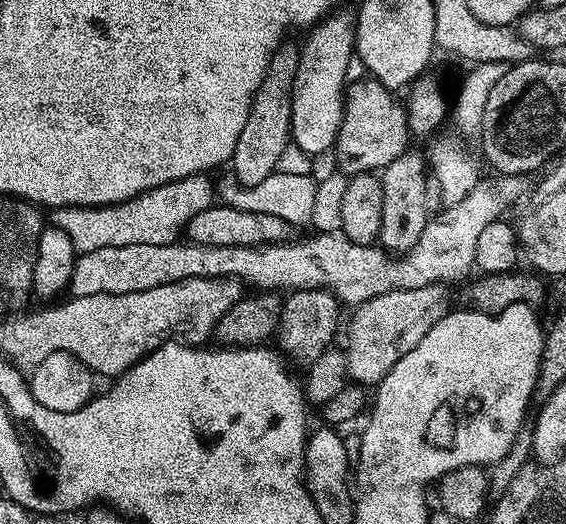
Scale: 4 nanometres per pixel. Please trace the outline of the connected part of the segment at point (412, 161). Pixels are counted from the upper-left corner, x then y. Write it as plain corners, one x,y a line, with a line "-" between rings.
408,149
406,154
397,156
393,164
383,167
383,211
381,212
381,232
377,242
392,255
404,254
413,244
417,244
417,236
425,232
425,224
429,211
425,204
425,180
429,176
429,162
415,151

